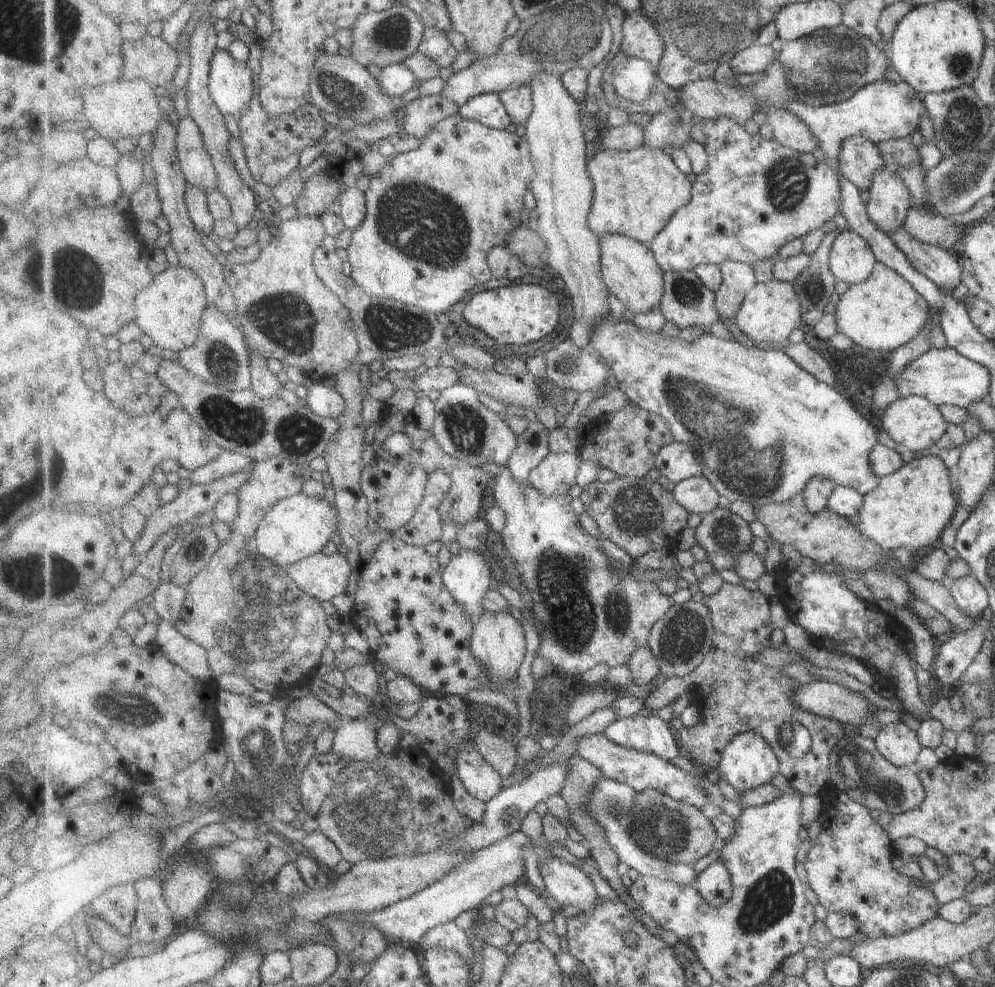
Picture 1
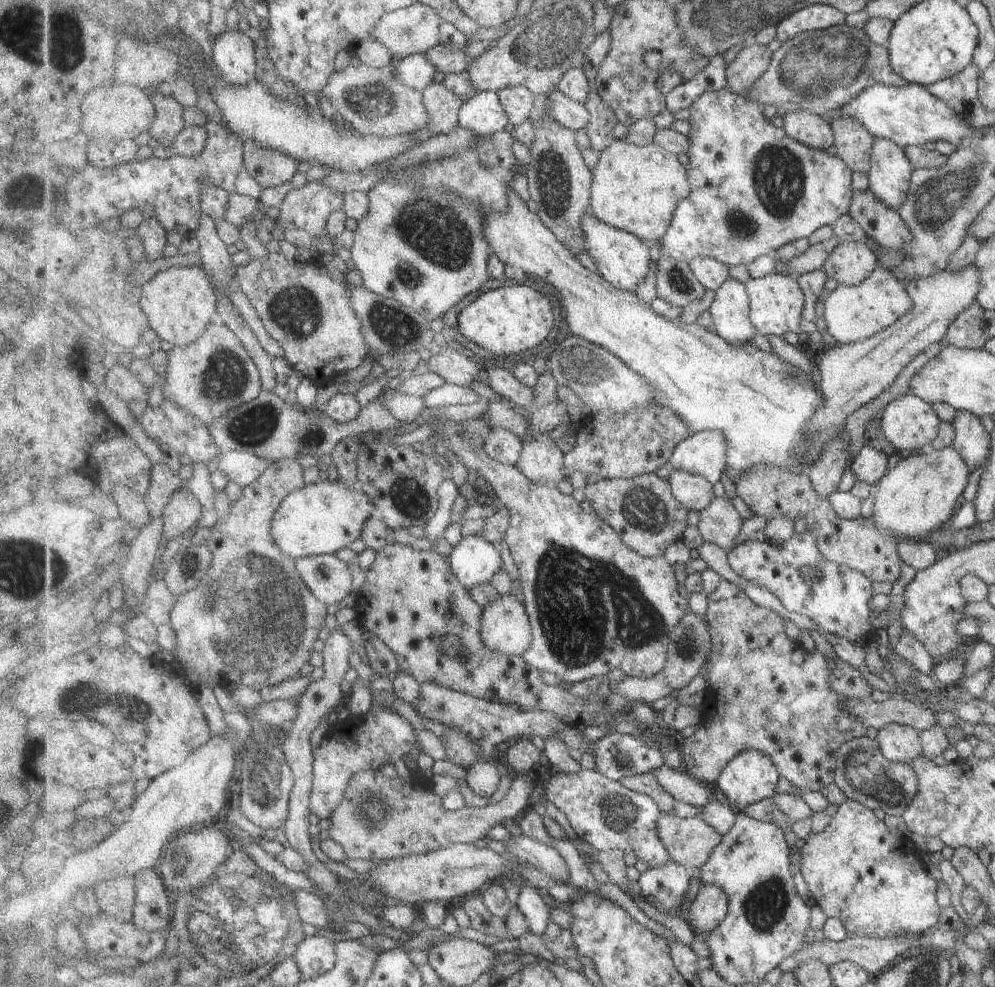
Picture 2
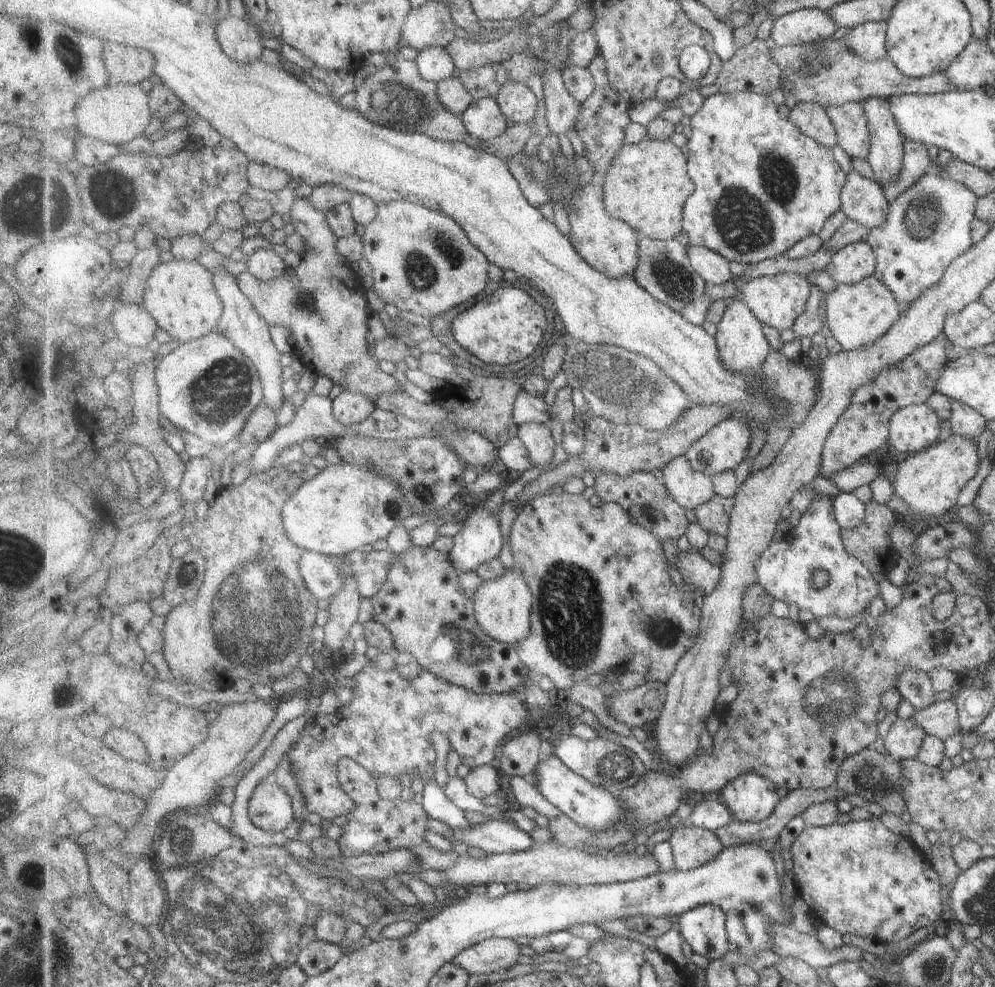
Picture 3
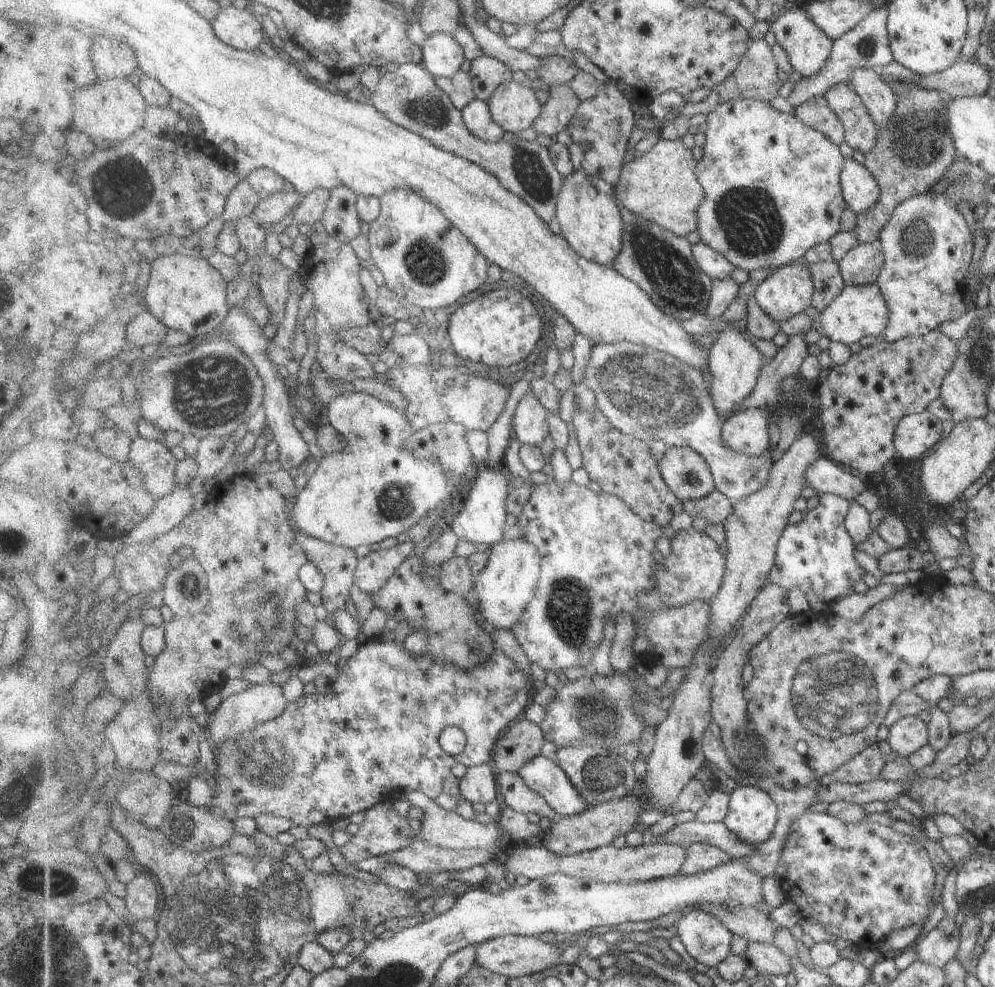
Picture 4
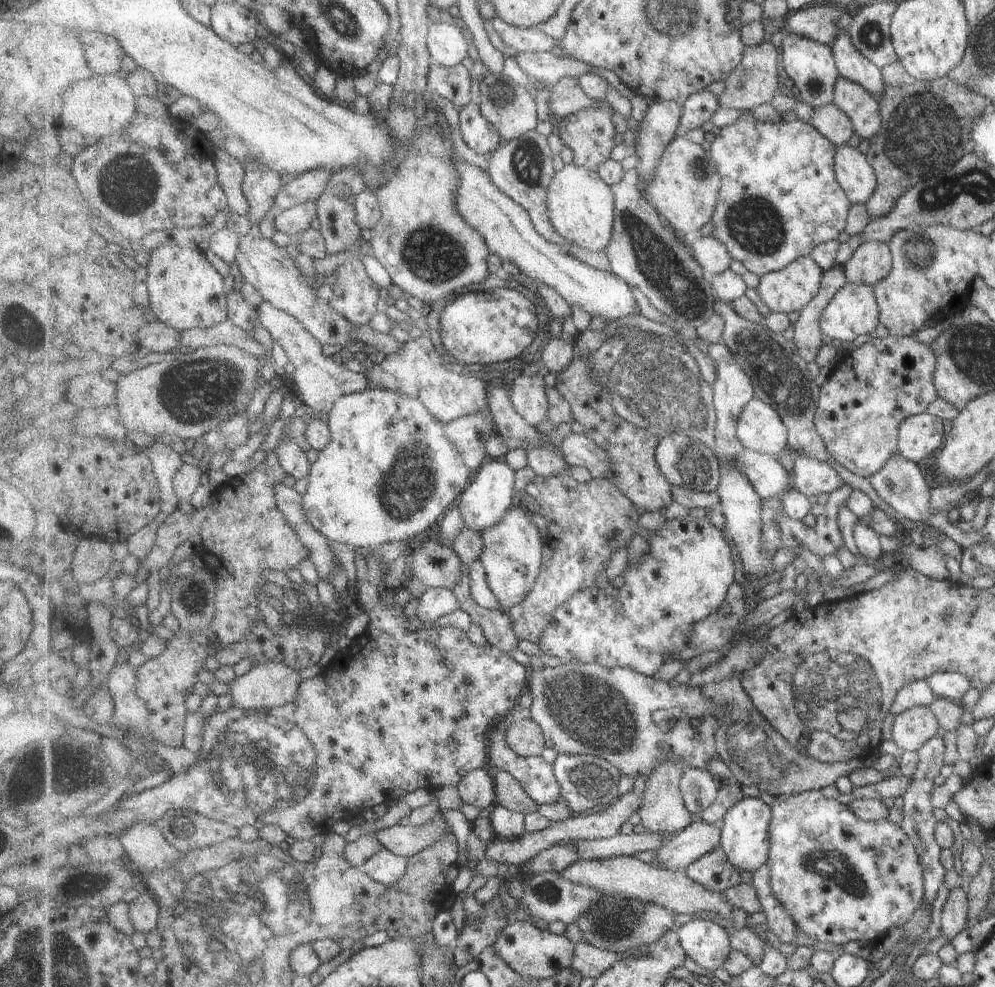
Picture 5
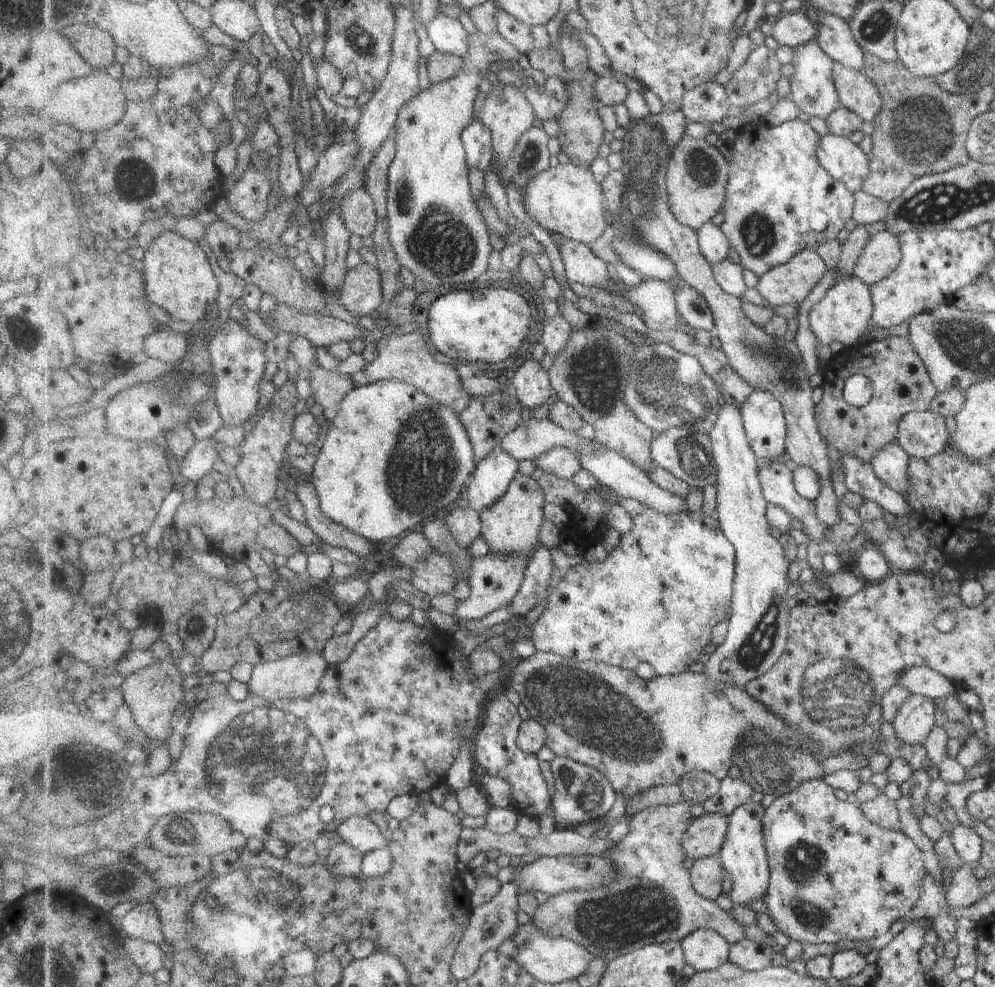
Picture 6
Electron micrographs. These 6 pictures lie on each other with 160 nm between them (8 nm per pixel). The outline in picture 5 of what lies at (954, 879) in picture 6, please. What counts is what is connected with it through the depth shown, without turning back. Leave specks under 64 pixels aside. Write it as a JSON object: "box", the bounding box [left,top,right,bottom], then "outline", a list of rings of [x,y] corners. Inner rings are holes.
{"box":[939,886,967,939],"outline":[[[962,886],[948,890],[940,912],[939,930],[947,939],[952,939],[965,926],[967,919],[966,892]]]}

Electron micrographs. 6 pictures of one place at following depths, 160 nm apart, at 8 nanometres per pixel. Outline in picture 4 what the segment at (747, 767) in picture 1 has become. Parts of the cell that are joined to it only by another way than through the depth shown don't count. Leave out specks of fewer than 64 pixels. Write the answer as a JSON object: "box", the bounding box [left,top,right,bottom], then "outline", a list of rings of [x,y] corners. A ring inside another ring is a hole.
{"box":[724,786,777,845],"outline":[[[739,786],[731,791],[730,811],[724,820],[732,833],[743,842],[763,845],[777,826],[777,804],[759,788]]]}

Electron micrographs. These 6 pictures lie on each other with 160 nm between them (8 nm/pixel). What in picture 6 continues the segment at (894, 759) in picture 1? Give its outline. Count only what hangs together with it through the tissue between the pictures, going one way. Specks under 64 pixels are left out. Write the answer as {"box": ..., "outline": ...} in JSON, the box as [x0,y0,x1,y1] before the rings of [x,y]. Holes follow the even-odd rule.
{"box":[891,695,934,745],"outline":[[[909,695],[891,722],[894,736],[904,745],[923,745],[934,726],[934,703],[923,695]]]}

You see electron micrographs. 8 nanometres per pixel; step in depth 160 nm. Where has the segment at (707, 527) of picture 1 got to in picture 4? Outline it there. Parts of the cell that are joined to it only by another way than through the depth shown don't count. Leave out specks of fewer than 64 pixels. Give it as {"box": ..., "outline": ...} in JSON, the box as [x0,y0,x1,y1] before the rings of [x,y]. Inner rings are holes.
{"box":[684,489,734,523],"outline":[[[715,489],[713,494],[697,500],[686,500],[684,510],[692,517],[700,516],[709,523],[724,523],[734,511],[733,501],[725,493]]]}

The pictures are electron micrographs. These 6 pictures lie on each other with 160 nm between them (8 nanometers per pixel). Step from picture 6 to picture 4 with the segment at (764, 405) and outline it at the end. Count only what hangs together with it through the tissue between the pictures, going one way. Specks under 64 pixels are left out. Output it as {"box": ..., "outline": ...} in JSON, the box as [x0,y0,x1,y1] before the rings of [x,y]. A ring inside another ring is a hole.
{"box":[723,407,776,456],"outline":[[[749,407],[739,410],[723,426],[726,445],[753,456],[771,450],[769,424],[776,422],[775,412],[767,407]]]}

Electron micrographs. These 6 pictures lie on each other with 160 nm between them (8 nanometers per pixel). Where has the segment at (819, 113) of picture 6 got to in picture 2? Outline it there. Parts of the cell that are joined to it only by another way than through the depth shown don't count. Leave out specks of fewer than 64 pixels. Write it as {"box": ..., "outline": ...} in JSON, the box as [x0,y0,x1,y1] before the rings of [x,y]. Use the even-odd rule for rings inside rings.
{"box":[776,5,844,44],"outline":[[[813,5],[785,17],[778,24],[776,40],[781,44],[804,32],[824,31],[844,24],[844,14],[831,5]]]}

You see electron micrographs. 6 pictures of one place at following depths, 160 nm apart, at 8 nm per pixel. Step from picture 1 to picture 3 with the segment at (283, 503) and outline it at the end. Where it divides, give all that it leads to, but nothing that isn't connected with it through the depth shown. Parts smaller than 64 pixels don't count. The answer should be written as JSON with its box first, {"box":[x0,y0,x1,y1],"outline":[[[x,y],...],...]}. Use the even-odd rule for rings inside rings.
{"box":[283,460,415,557],"outline":[[[343,460],[336,465],[328,464],[312,479],[305,481],[284,506],[283,514],[285,530],[288,530],[295,544],[303,550],[334,557],[361,551],[361,548],[367,544],[375,544],[379,540],[387,539],[387,536],[397,526],[403,526],[403,522],[411,515],[415,515],[414,506],[393,475],[378,473],[369,467],[360,467]]]}

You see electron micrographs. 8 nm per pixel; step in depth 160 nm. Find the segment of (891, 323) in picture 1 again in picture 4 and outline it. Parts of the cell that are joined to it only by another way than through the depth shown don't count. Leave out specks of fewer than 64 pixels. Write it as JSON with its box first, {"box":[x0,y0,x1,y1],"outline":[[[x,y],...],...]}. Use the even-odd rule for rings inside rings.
{"box":[819,285,888,346],"outline":[[[845,285],[833,302],[820,314],[819,324],[831,342],[849,346],[853,342],[863,343],[865,336],[877,336],[888,324],[888,307],[879,287],[872,285]]]}

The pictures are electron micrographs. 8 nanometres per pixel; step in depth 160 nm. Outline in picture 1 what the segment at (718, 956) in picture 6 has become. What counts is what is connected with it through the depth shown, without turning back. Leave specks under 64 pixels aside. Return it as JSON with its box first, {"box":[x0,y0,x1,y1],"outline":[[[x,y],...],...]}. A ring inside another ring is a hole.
{"box":[696,860,734,908],"outline":[[[719,860],[698,875],[696,887],[701,896],[717,908],[731,901],[734,895],[732,874]]]}

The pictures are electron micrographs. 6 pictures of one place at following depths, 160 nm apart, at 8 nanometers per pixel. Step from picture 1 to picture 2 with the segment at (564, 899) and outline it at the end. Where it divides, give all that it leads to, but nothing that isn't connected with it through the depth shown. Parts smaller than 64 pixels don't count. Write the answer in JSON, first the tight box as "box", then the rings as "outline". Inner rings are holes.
{"box":[503,834,571,884],"outline":[[[525,834],[511,835],[512,837],[503,843],[503,846],[513,858],[521,862],[533,863],[535,867],[544,870],[557,882],[567,884],[571,880],[567,862],[561,858],[557,850]]]}

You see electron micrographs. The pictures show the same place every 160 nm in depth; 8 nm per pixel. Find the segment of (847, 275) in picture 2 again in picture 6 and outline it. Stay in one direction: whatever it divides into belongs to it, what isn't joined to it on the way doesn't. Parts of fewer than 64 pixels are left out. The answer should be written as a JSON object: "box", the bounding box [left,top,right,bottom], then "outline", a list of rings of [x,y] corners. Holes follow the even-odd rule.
{"box":[852,231,901,286],"outline":[[[889,231],[873,233],[855,261],[852,275],[867,286],[887,278],[901,260],[896,235]]]}

